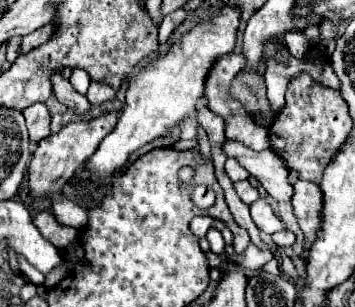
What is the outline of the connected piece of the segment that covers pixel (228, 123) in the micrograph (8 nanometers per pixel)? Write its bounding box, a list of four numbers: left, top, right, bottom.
[205,54,270,151]

